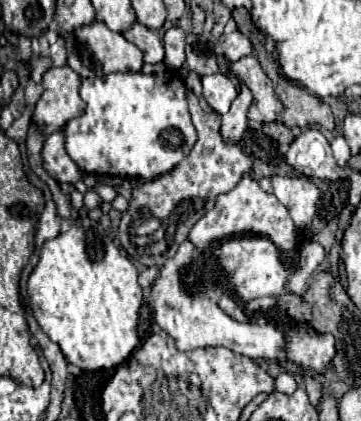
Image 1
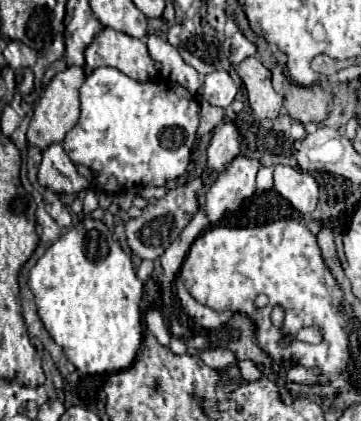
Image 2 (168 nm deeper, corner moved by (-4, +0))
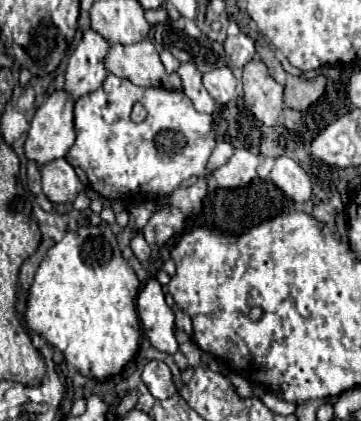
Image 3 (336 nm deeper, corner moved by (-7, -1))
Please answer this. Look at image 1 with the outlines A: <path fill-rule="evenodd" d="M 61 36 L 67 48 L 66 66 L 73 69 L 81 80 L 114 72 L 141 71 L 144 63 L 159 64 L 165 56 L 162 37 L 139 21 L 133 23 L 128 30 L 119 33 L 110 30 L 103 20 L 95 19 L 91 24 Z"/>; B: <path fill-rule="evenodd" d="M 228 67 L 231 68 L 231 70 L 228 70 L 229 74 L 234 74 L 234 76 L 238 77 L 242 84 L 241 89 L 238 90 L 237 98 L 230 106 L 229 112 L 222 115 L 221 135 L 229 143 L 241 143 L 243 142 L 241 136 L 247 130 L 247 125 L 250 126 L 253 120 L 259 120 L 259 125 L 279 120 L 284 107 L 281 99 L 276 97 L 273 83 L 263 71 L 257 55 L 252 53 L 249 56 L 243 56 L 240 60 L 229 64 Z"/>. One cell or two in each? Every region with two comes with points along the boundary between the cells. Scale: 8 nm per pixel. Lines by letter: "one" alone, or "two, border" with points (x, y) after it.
A: two, border (119, 33), (141, 50), (144, 62)
B: two, border (242, 84), (244, 83), (252, 94), (252, 103), (247, 112), (247, 119), (250, 122)

